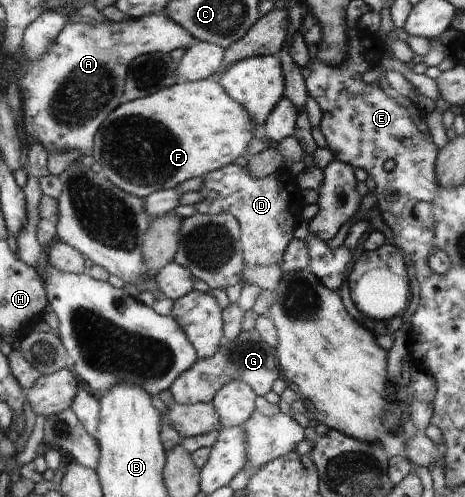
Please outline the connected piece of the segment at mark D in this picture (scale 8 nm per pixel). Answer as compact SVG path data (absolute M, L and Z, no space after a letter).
M227 164L203 176L203 187L199 190L202 200L192 206L205 215L232 213L239 222L243 262L248 266L267 267L278 265L286 247L294 236L298 223L293 220L290 202L282 198L275 173L255 179L247 168Z

